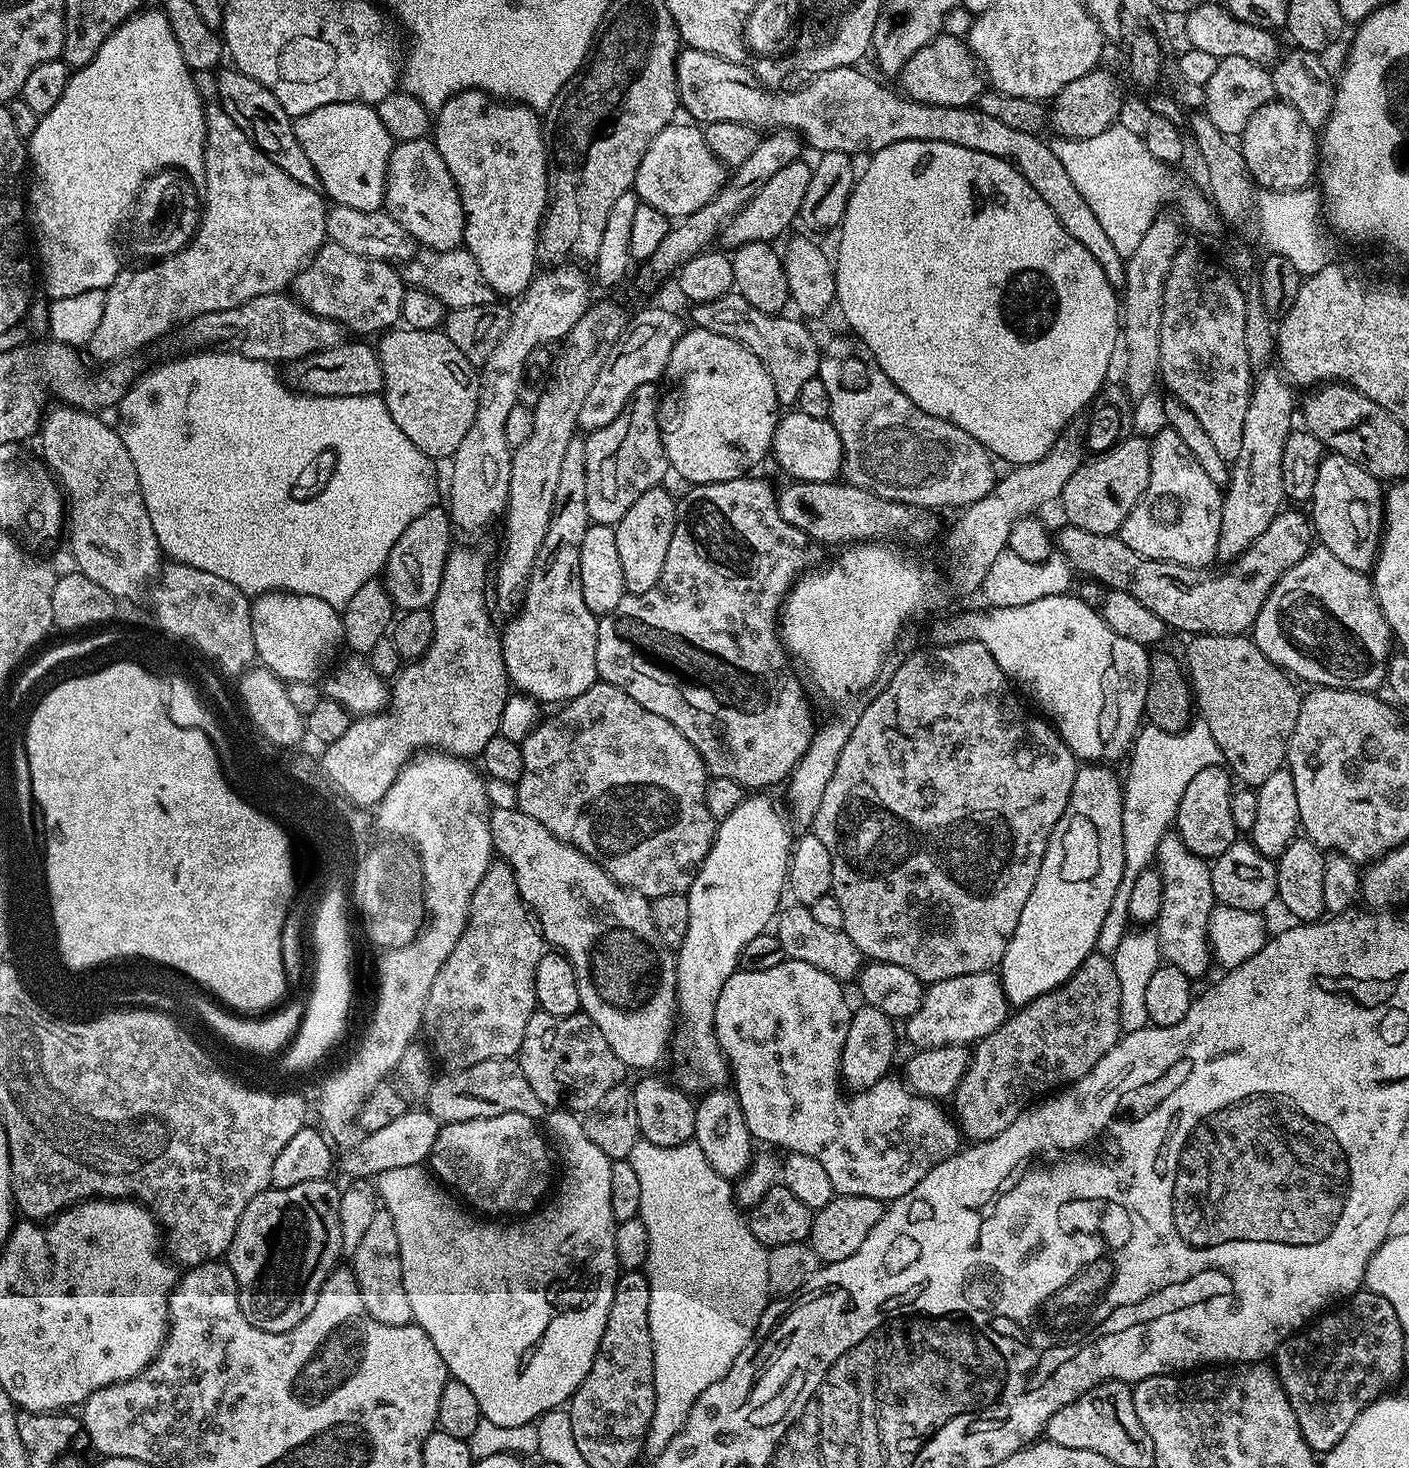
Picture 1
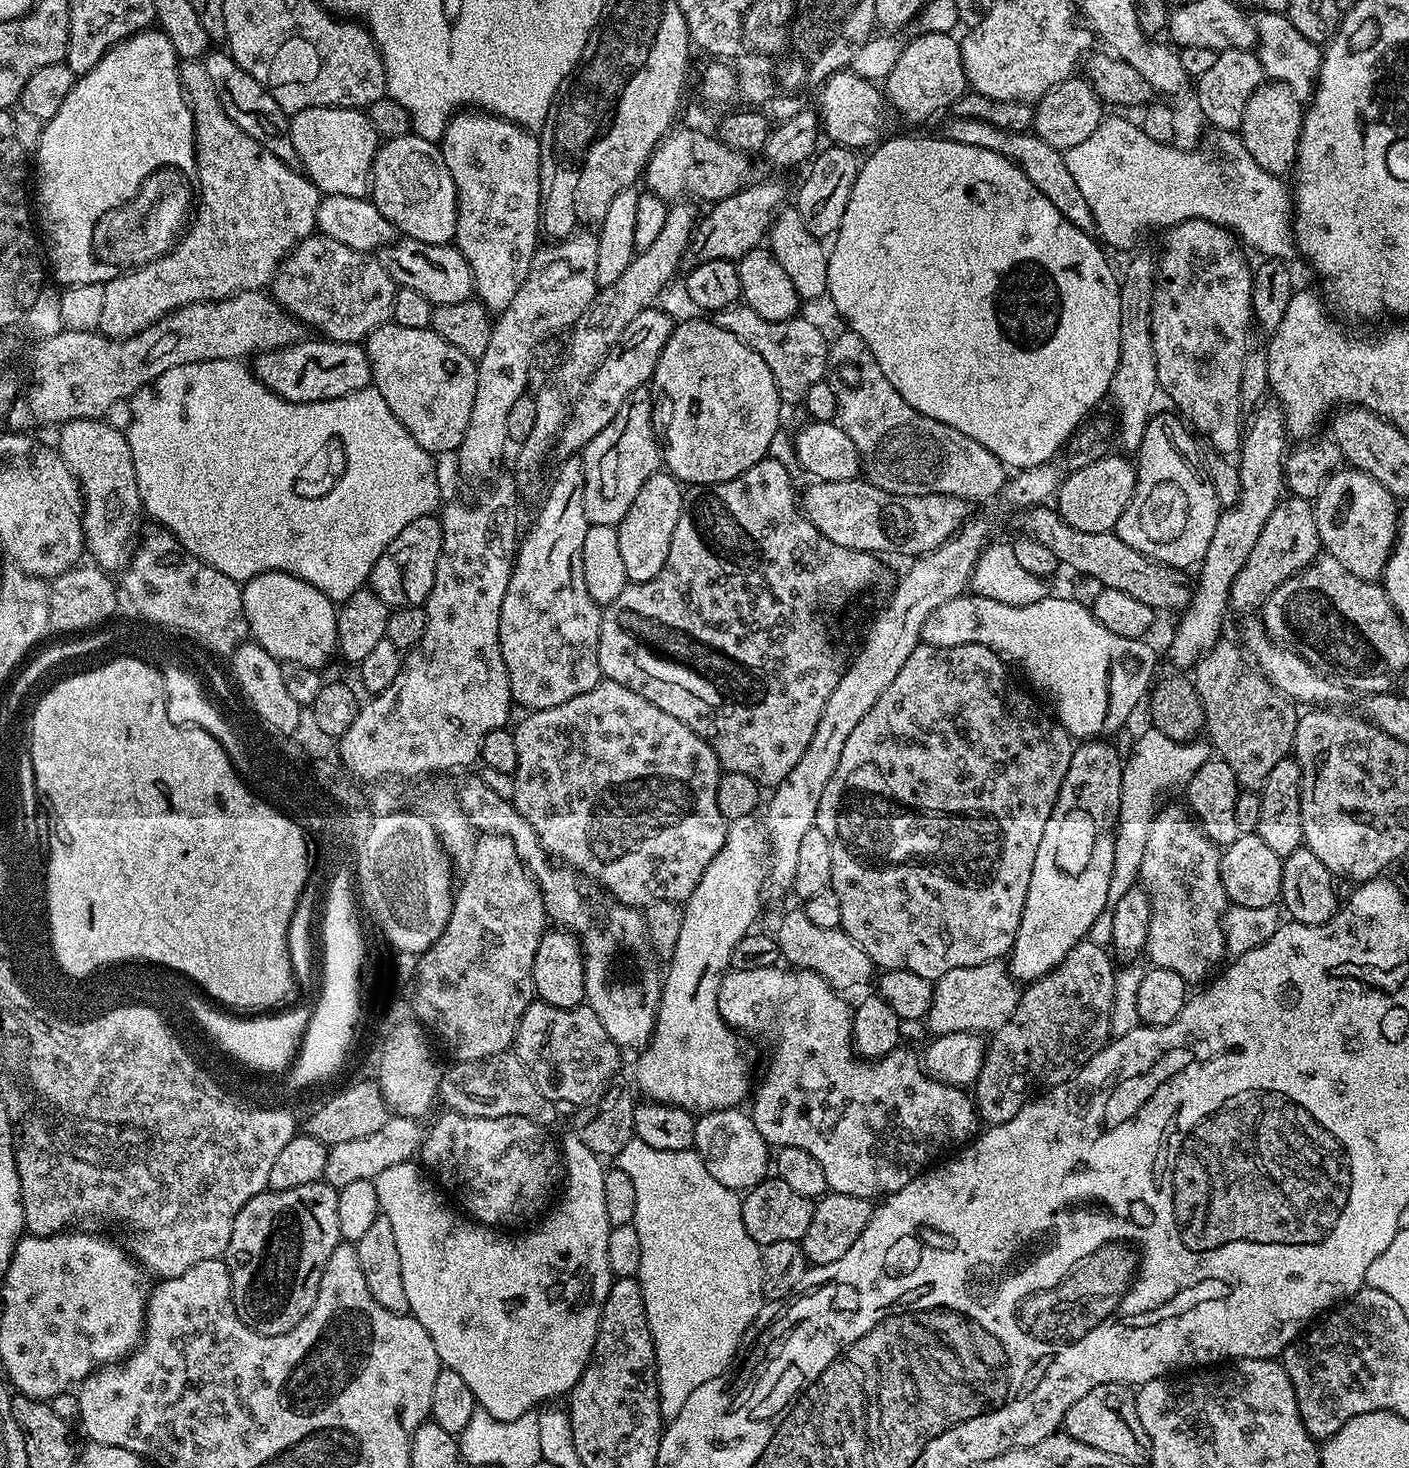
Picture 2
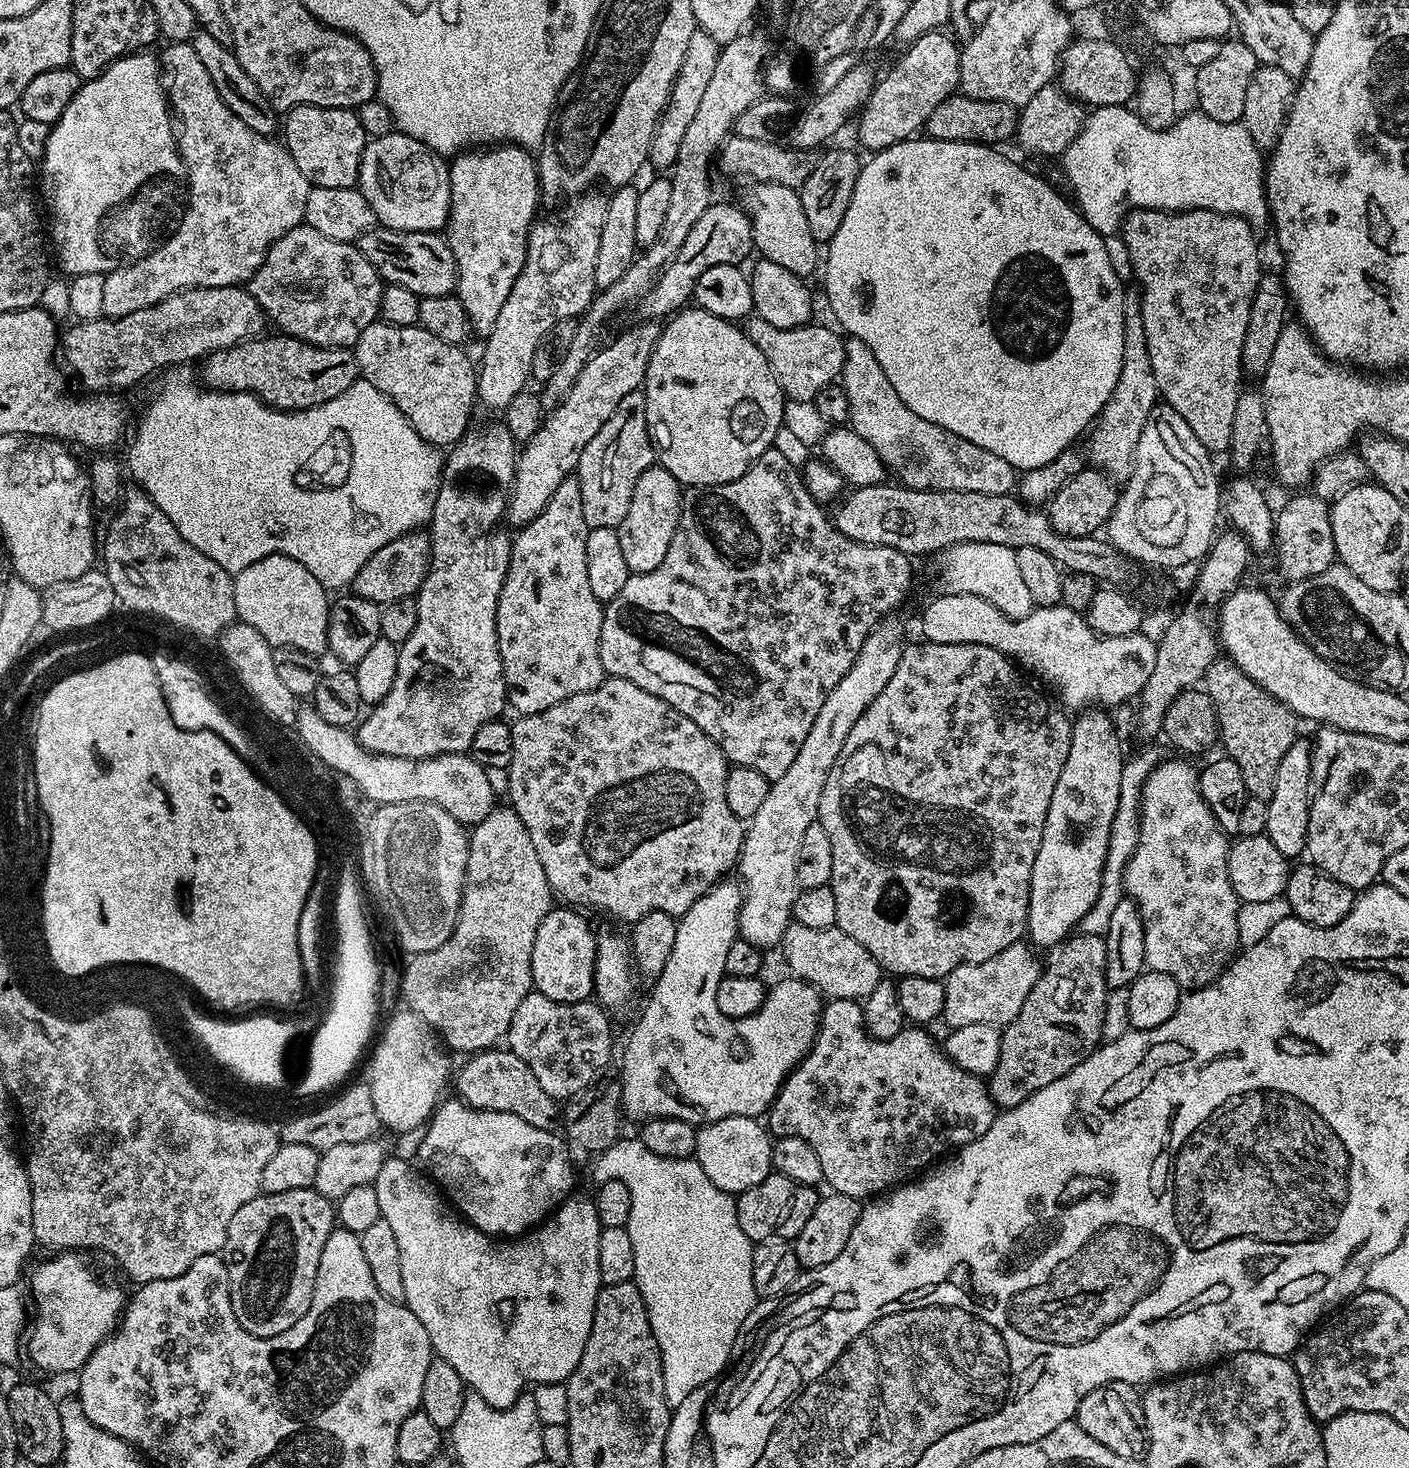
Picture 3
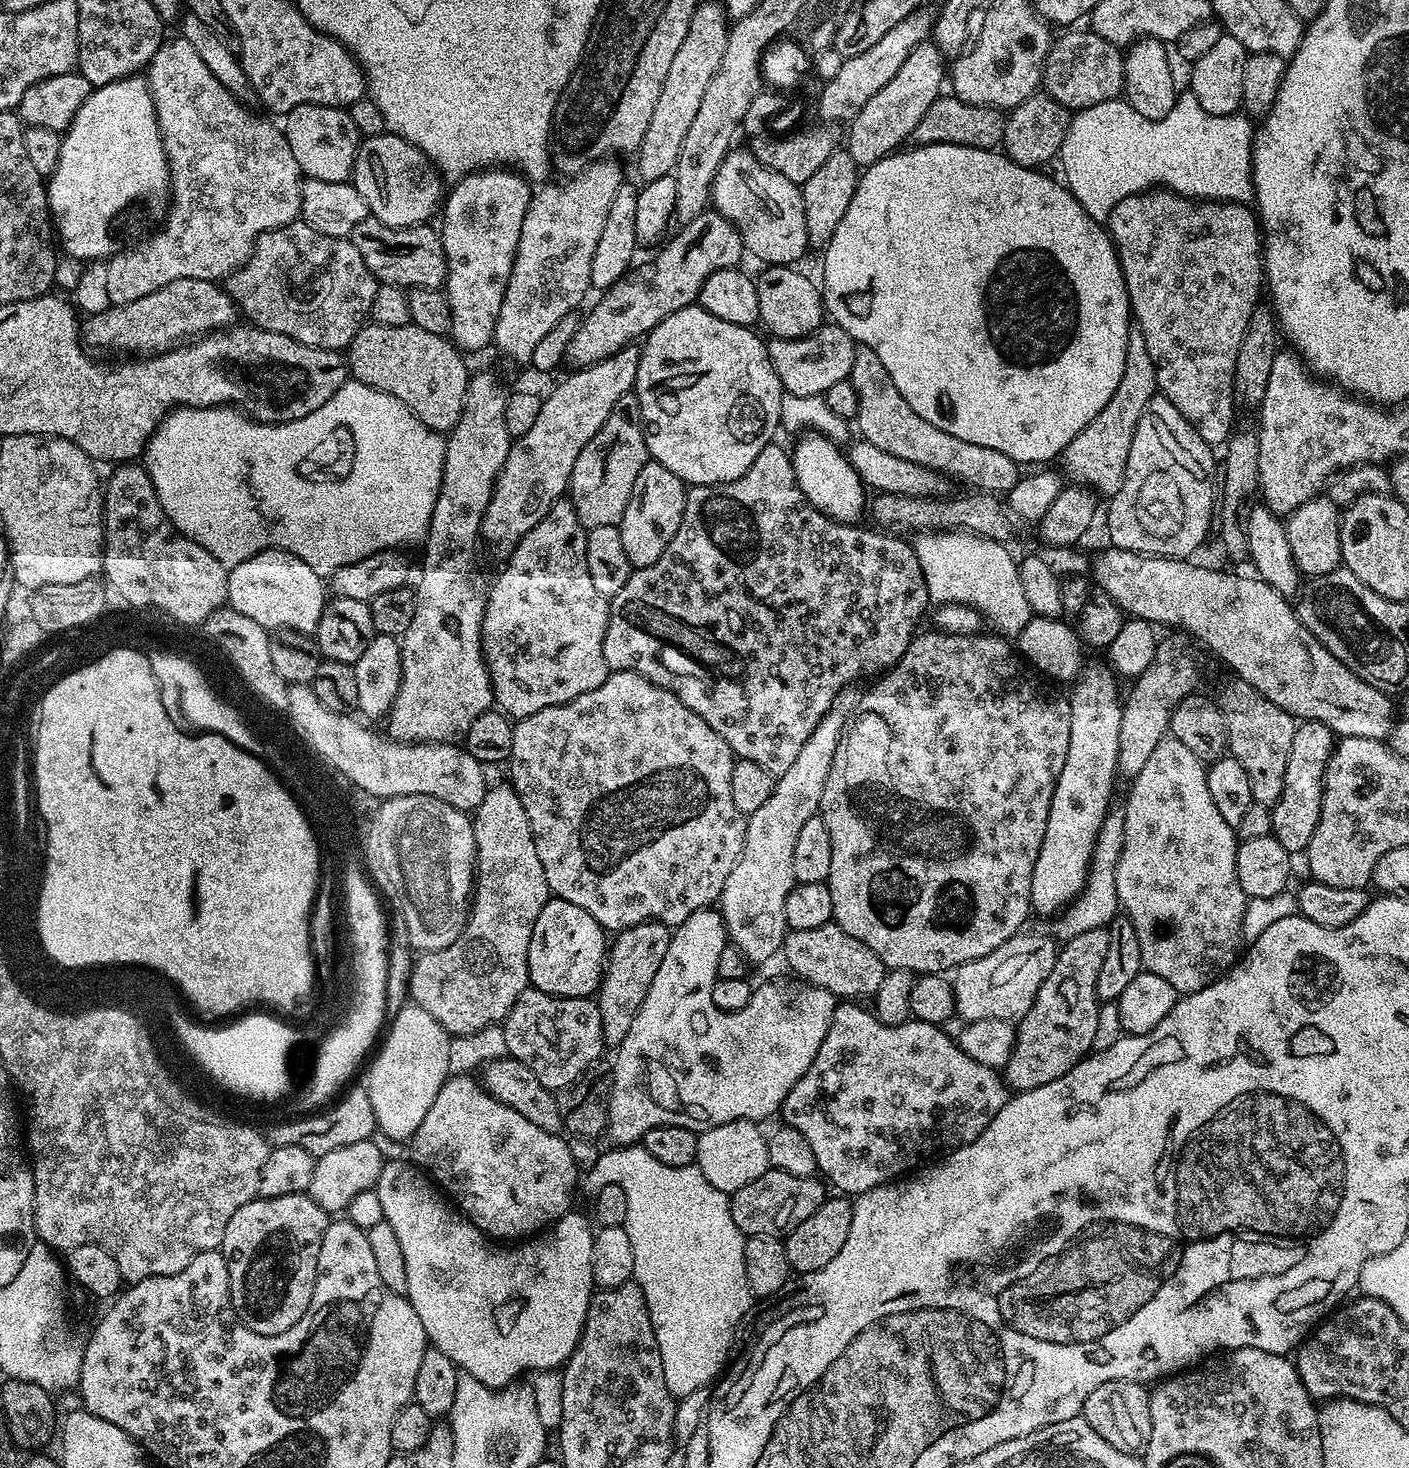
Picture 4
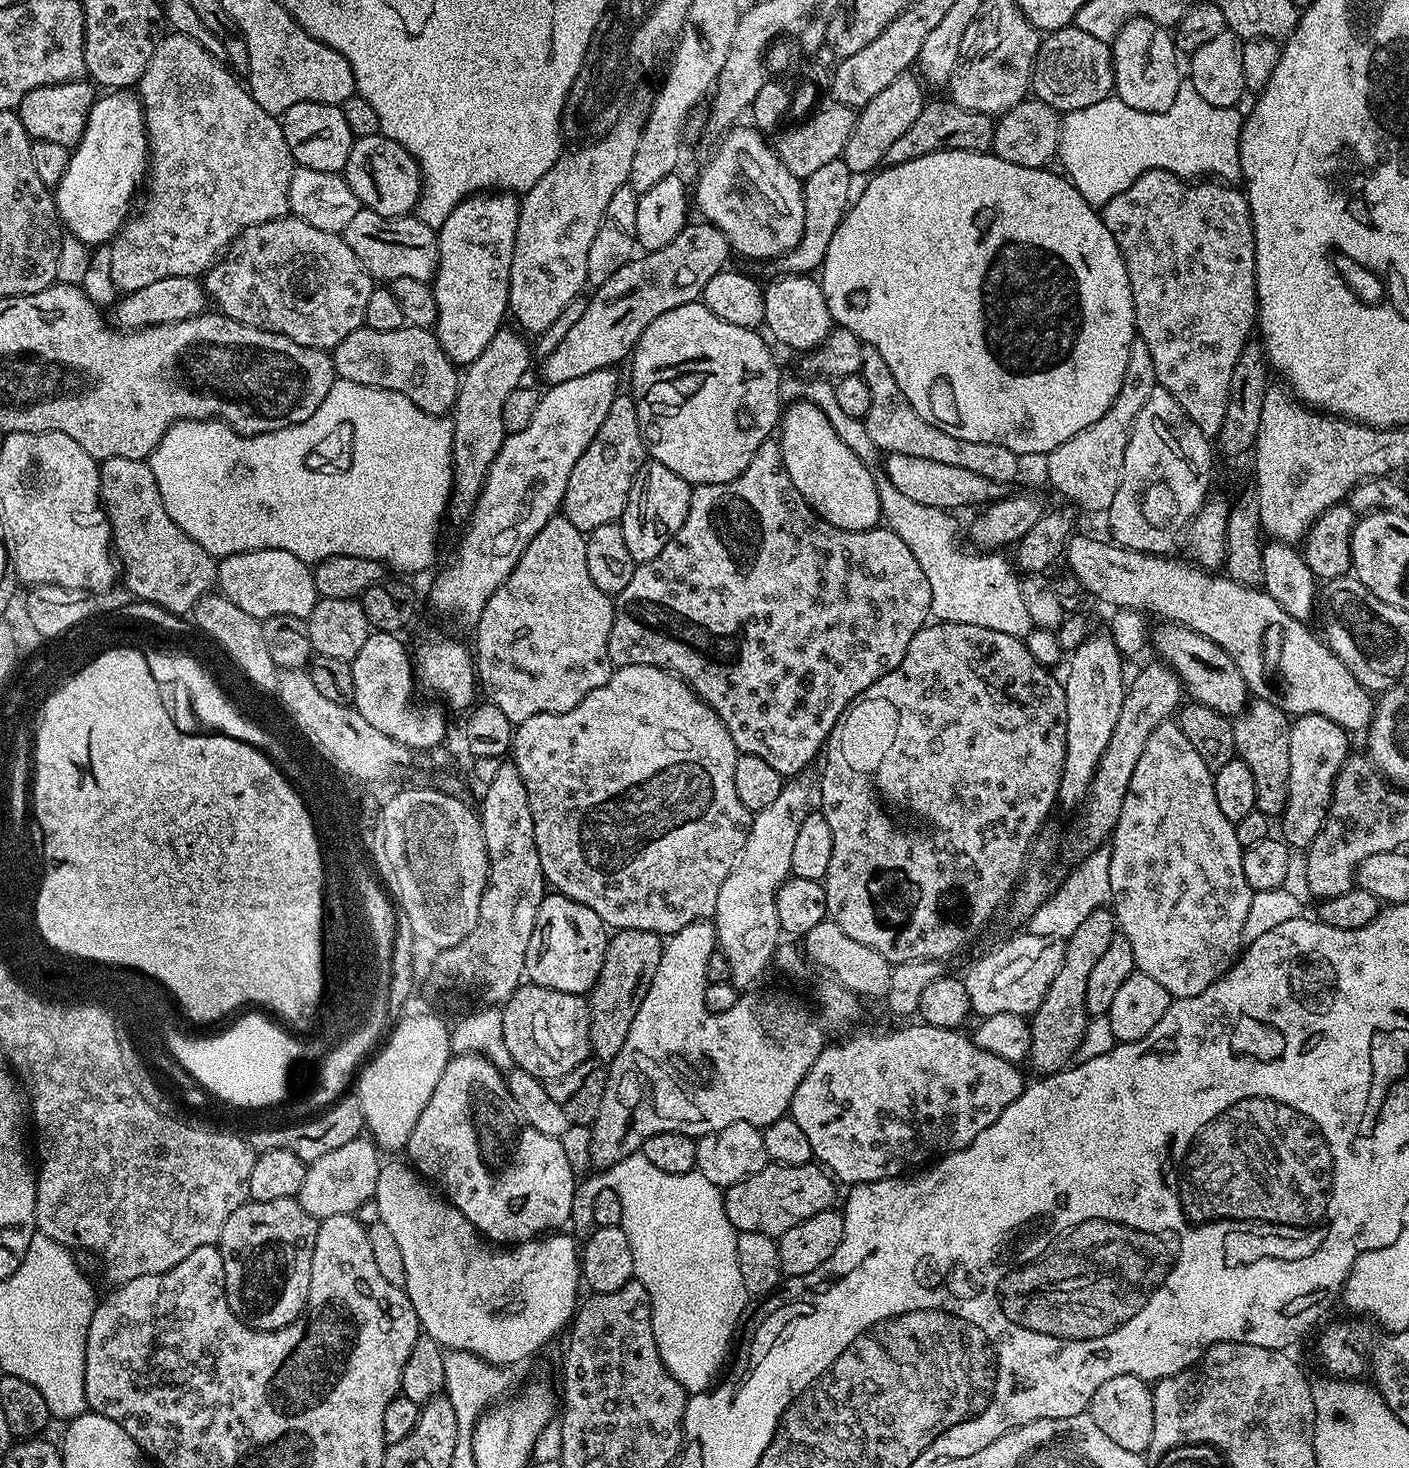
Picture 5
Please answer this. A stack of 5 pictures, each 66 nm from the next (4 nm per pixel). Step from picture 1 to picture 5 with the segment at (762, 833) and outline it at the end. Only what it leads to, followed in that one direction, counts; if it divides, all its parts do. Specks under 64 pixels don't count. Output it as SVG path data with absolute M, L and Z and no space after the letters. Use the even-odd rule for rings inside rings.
M703 920L694 922L690 926L682 926L682 930L667 937L664 953L658 962L658 970L654 974L652 985L646 990L646 994L641 996L640 1003L636 1006L634 1022L630 1022L630 1034L626 1034L626 1042L622 1042L622 1050L618 1050L616 1057L607 1065L606 1090L602 1094L602 1106L598 1110L596 1121L590 1125L592 1145L588 1148L589 1154L592 1155L593 1166L600 1168L599 1170L607 1170L610 1165L622 1162L627 1156L637 1155L643 1149L646 1138L654 1138L654 1134L677 1132L699 1138L705 1136L707 1132L722 1130L722 1126L730 1126L730 1122L750 1122L757 1126L763 1126L782 1118L791 1109L794 1090L798 1090L802 1078L806 1078L810 1066L814 1066L818 1054L826 1046L825 1029L822 1027L821 1021L817 1019L814 1012L814 1017L812 1017L811 1010L802 1001L795 1000L794 997L787 996L784 992L764 992L761 996L744 994L737 999L734 1006L730 1006L730 1010L711 1012L706 1006L704 997L704 991L708 985L706 962L710 958L710 954L717 951L717 948L716 929L711 923Z

